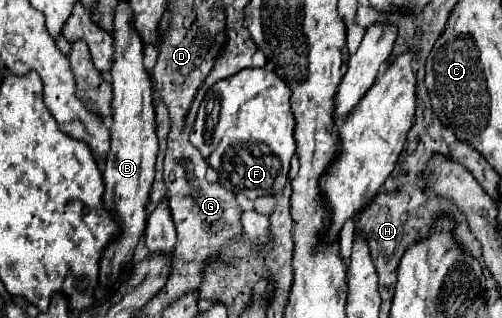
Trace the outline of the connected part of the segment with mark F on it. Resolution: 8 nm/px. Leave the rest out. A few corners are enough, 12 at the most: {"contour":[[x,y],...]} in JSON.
{"contour":[[243,68],[209,88],[189,140],[223,188],[285,186],[289,86]]}

